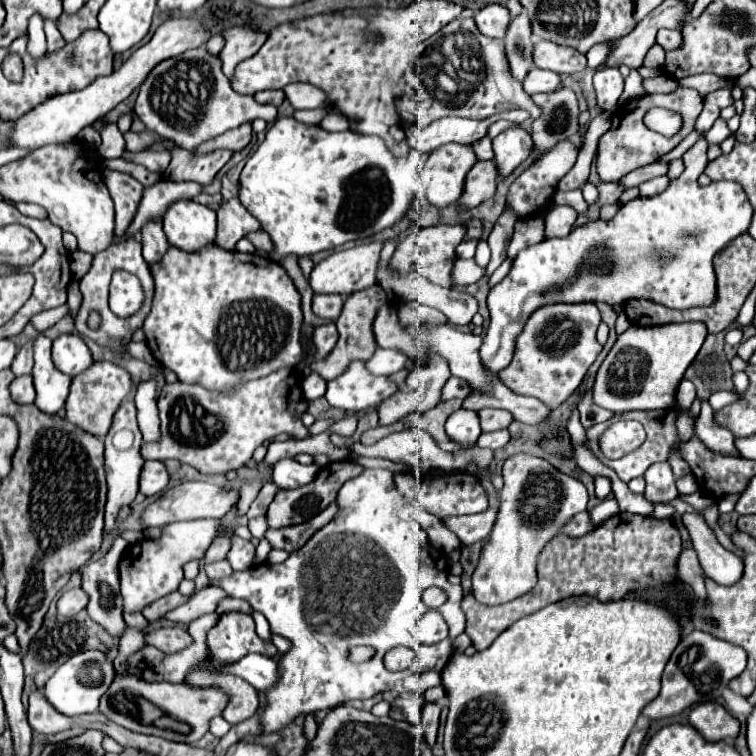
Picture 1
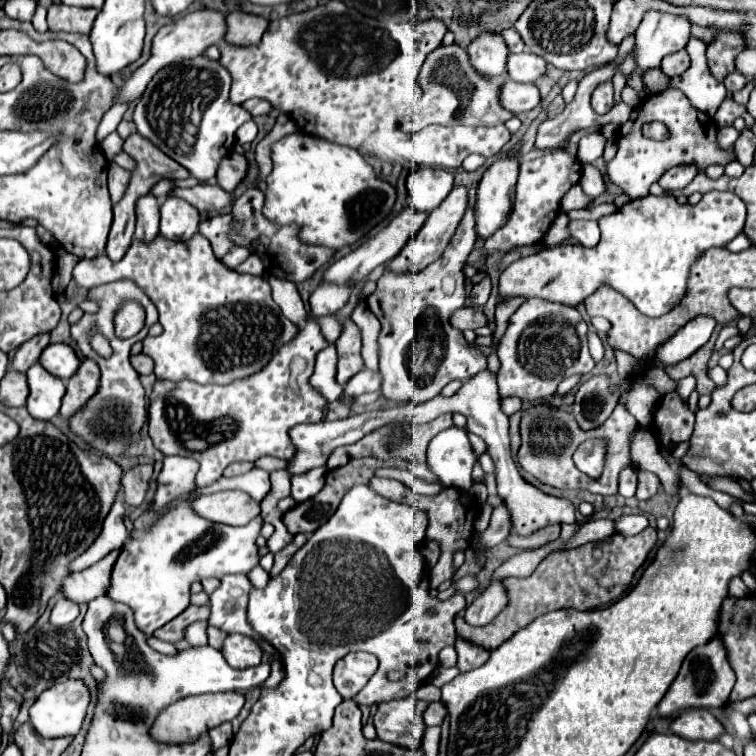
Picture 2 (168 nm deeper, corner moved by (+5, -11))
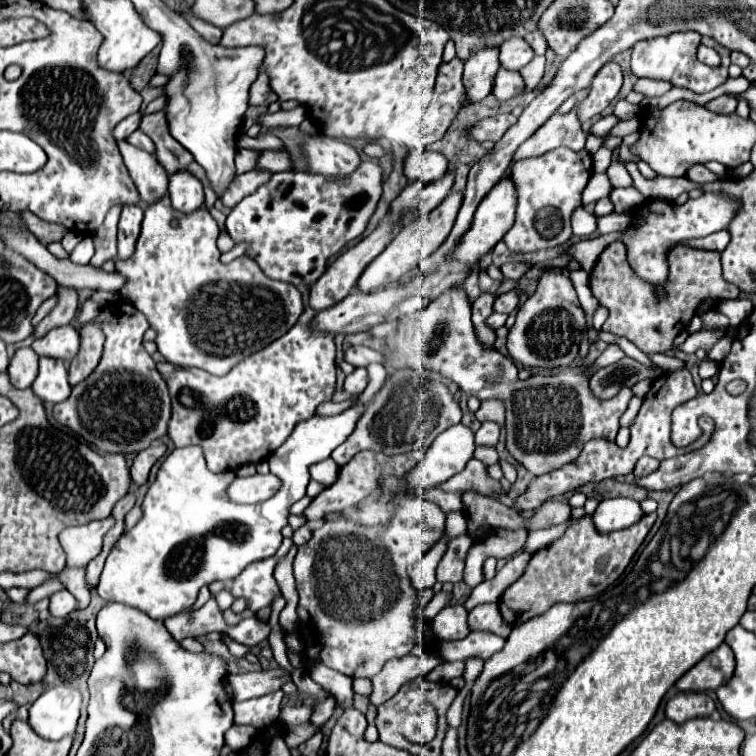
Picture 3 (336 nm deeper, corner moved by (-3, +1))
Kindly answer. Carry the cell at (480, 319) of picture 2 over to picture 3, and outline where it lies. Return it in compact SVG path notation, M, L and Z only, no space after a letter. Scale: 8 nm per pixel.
M505 292L501 296L495 298L495 304L493 304L493 312L501 312L501 314L509 314L515 310L519 302L519 296L515 292Z

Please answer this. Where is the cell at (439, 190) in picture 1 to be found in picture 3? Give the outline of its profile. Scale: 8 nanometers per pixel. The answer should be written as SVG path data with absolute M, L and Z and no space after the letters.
M413 150L405 160L405 176L421 184L431 184L431 180L439 180L439 176L447 172L447 168L447 158L441 152L431 150Z

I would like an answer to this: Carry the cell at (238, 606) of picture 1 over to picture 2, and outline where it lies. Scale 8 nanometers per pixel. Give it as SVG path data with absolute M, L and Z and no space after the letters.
M231 574L221 580L221 586L211 594L209 608L211 608L211 626L217 626L229 634L239 632L260 641L260 647L270 655L275 648L259 634L255 634L247 624L247 598L251 590L251 582L247 574Z

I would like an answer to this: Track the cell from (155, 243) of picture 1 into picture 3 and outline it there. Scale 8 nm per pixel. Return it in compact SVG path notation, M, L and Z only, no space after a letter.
M125 140L119 142L119 150L121 150L125 166L127 166L131 178L133 178L133 182L137 186L141 202L145 206L155 204L163 196L167 196L169 176L163 170L163 166L155 160L153 154L143 152L139 148L133 148Z

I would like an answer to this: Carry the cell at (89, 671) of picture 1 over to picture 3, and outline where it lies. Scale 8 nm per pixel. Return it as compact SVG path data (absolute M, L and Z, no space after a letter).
M53 686L29 708L29 724L47 740L59 740L67 734L75 734L75 726L81 716L81 702L83 696L75 686Z

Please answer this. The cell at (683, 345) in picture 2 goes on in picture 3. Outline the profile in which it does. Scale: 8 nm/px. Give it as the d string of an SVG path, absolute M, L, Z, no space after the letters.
M737 298L737 300L719 300L711 310L719 310L723 314L729 312L729 322L733 328L737 328L753 310L751 300L747 298Z

